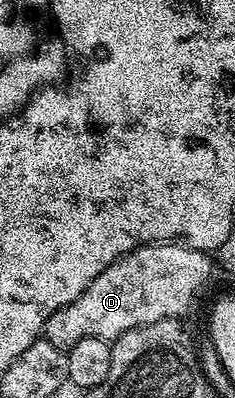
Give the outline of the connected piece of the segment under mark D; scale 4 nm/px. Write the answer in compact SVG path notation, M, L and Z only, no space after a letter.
M143 244L136 247L108 268L104 268L104 272L100 272L100 276L96 276L96 280L92 280L92 284L88 284L88 288L76 300L48 316L44 327L45 341L68 351L85 338L113 340L129 330L156 324L156 320L181 319L182 313L193 304L198 289L205 284L206 277L210 274L210 262L206 258L209 257L203 251L185 244Z

